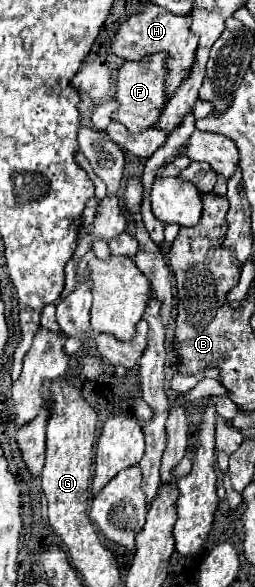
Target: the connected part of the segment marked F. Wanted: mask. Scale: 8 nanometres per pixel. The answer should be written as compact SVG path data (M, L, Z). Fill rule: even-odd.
M165 52L145 56L137 62L125 62L119 68L119 76L115 82L113 96L119 98L119 110L113 114L113 120L127 126L129 132L133 132L133 134L139 134L139 132L145 132L145 130L157 126L159 118L165 110L165 104L167 104L167 84L165 84L167 74L169 74L169 70L167 70Z

